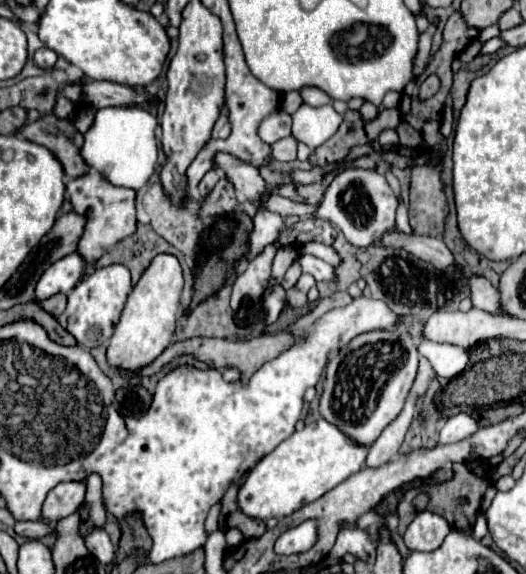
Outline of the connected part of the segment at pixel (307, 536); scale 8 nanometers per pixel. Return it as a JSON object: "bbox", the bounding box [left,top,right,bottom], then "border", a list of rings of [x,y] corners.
{"bbox":[274,521,316,555],"border":[[[304,521],[302,525],[283,532],[275,542],[274,550],[279,555],[308,551],[316,541],[316,523]]]}

